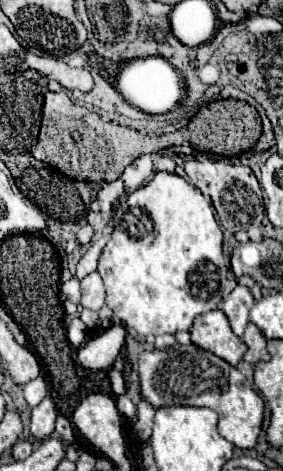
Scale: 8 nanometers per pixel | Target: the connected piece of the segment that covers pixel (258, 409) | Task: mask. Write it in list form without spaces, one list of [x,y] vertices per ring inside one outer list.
[[[175,344],[167,350],[139,354],[141,396],[155,408],[171,404],[205,406],[219,414],[219,434],[239,450],[253,450],[263,428],[263,400],[247,382],[247,378],[215,354],[189,344]]]

